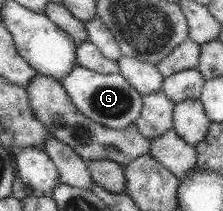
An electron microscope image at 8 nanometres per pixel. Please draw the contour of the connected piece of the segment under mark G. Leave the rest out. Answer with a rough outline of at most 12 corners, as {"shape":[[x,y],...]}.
{"shape":[[77,64],[61,84],[87,118],[135,125],[143,97],[118,74]]}

